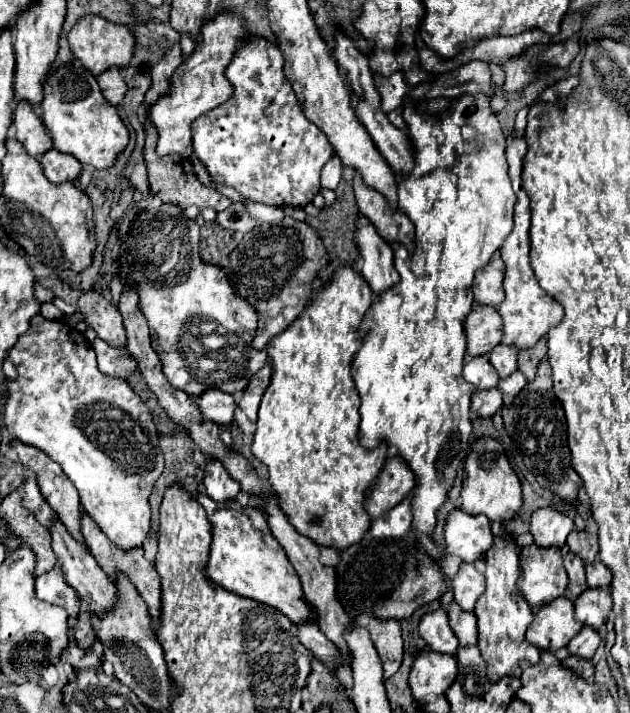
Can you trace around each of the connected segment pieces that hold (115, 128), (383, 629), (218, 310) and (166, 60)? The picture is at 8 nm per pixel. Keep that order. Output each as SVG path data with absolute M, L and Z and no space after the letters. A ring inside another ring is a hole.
M76 61L58 65L46 79L44 99L38 109L42 111L40 119L52 137L54 149L74 155L82 165L106 169L128 143L128 129L124 127L118 109L104 99L96 77L86 67L82 67L80 73Z
M358 617L360 627L370 631L372 643L382 659L384 677L392 677L402 661L402 633L398 621L378 621L376 617Z
M162 203L160 209L142 209L132 219L130 231L120 237L118 275L138 293L138 309L150 325L152 347L162 361L168 383L188 395L204 391L196 399L202 419L228 425L236 409L236 401L228 393L242 391L248 385L252 373L266 363L266 353L252 347L256 311L234 293L220 267L202 261L198 243L200 225L184 219L178 205ZM202 321L218 323L216 339L208 341L202 335Z
M180 43L172 45L166 55L150 67L150 77L152 77L152 87L148 89L146 93L146 99L144 99L144 109L150 107L166 89L168 89L168 81L166 77L170 77L170 73L174 73L174 69L180 65L182 61L182 49L180 49Z

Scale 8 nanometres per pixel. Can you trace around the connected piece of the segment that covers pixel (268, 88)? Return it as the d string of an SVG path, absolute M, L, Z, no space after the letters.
M248 33L244 39L238 41L224 75L234 89L232 97L226 103L214 107L210 113L200 115L190 125L194 153L204 163L212 181L234 187L244 197L264 205L302 207L310 203L320 189L320 169L334 155L334 149L330 151L326 133L322 133L322 129L308 121L304 111L300 109L300 101L284 75L284 57L280 47L266 41L260 33Z

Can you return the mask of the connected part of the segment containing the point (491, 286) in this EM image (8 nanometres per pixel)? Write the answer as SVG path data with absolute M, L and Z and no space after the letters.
M494 253L490 263L482 267L472 283L474 301L480 305L498 307L504 301L504 261L500 253Z

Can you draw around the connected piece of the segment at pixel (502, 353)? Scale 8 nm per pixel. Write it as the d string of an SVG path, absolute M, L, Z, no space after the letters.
M498 345L490 353L490 363L498 371L500 379L506 379L514 371L518 371L518 349L510 349L506 345Z

